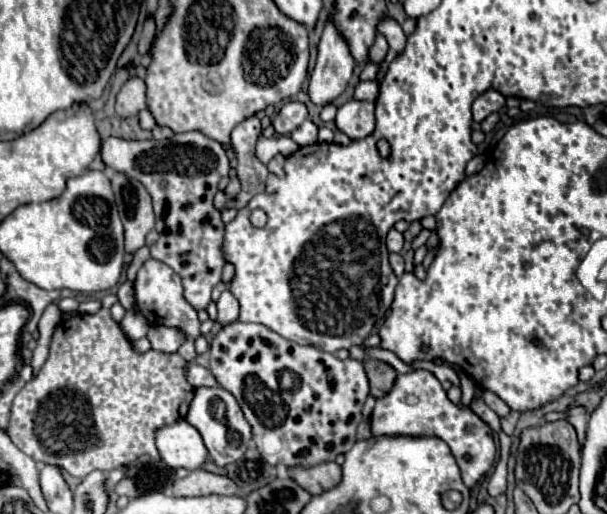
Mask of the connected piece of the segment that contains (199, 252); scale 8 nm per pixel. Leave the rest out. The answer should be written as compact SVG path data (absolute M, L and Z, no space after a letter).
M201 132L175 134L169 140L123 140L107 138L101 146L101 158L107 168L121 172L145 186L151 194L155 210L155 230L159 234L157 244L151 246L151 256L171 266L181 282L183 296L195 310L209 306L213 286L221 280L225 264L221 244L225 236L225 224L221 212L213 206L217 184L229 174L229 158L217 148L221 156L211 156L211 138Z

